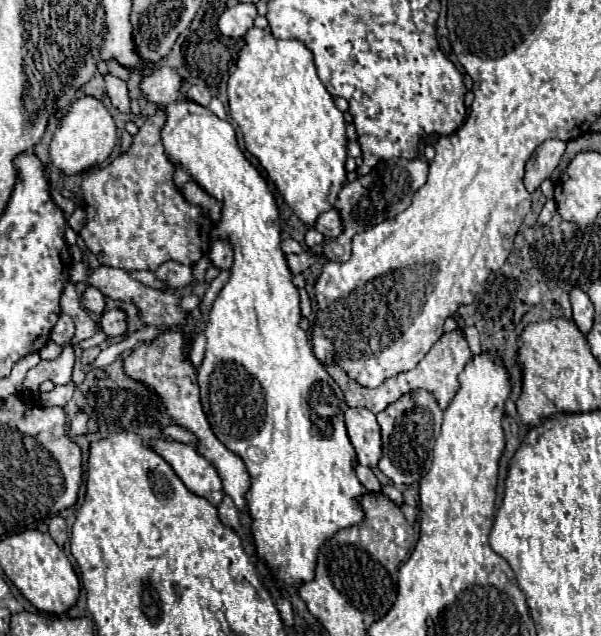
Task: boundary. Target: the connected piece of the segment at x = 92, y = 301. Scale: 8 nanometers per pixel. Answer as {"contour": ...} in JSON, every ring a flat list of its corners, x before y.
{"contour":[[86,288,84,292,84,308,88,312,94,312,96,316,102,316,104,312,104,306,106,306,106,300,104,300,104,294,98,290,98,288]]}

